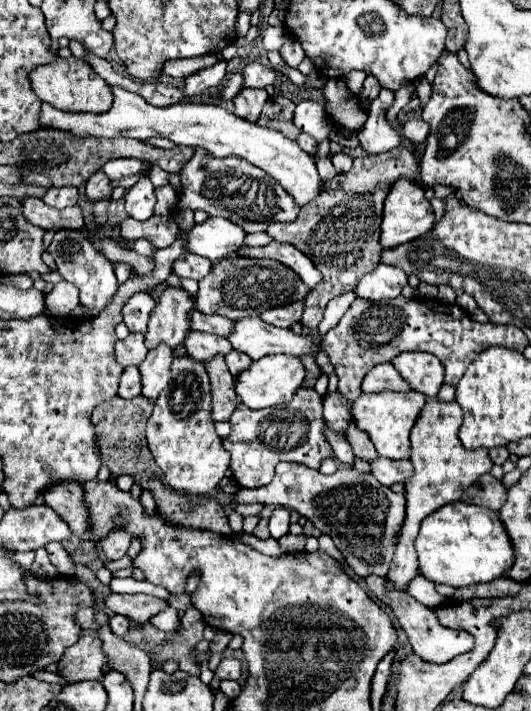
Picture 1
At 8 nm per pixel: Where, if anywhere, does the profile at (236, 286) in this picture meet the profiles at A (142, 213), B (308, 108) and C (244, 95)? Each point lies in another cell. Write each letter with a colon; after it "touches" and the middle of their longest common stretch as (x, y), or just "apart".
A: apart
B: apart
C: apart

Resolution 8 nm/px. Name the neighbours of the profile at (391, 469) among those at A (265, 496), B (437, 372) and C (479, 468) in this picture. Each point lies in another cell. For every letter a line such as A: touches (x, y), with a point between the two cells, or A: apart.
A: touches (378, 480)
B: apart
C: touches (412, 470)

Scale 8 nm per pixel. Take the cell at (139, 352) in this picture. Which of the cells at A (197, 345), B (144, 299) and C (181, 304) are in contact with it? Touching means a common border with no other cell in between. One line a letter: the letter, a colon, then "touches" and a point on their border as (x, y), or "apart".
A: apart
B: touches (137, 331)
C: touches (144, 342)

